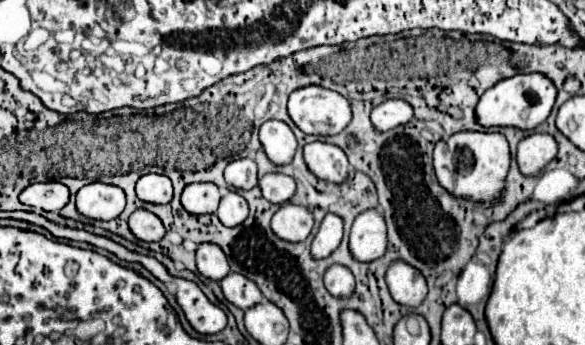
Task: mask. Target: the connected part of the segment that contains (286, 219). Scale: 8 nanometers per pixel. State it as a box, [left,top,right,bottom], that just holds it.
[272,202,314,242]

